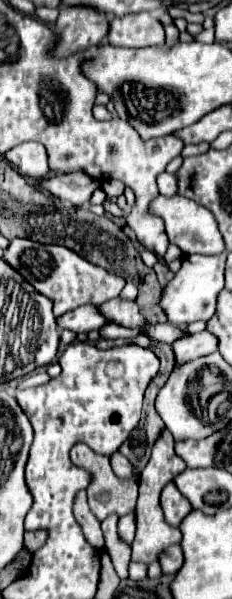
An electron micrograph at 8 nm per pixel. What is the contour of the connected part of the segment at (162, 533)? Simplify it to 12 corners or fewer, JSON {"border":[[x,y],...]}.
{"border":[[168,430],[140,476],[132,562],[158,562],[180,544],[164,520],[160,492],[184,472]]}

